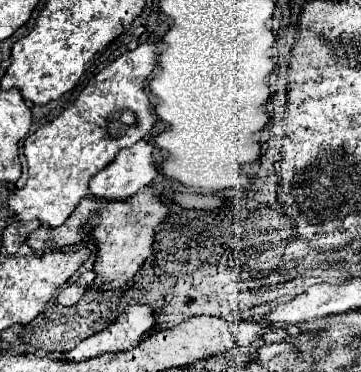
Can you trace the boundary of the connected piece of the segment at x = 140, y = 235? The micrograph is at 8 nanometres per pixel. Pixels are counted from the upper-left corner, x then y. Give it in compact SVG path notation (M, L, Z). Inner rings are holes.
M148 186L128 200L102 200L102 198L86 196L74 208L66 224L58 228L40 226L34 232L30 232L26 244L34 250L58 250L58 248L72 246L72 244L84 244L92 236L96 240L98 254L94 262L96 280L92 282L90 290L92 288L116 290L116 288L122 288L128 280L132 280L134 274L142 268L144 260L152 256L154 230L164 220L166 214L168 214L168 206Z

